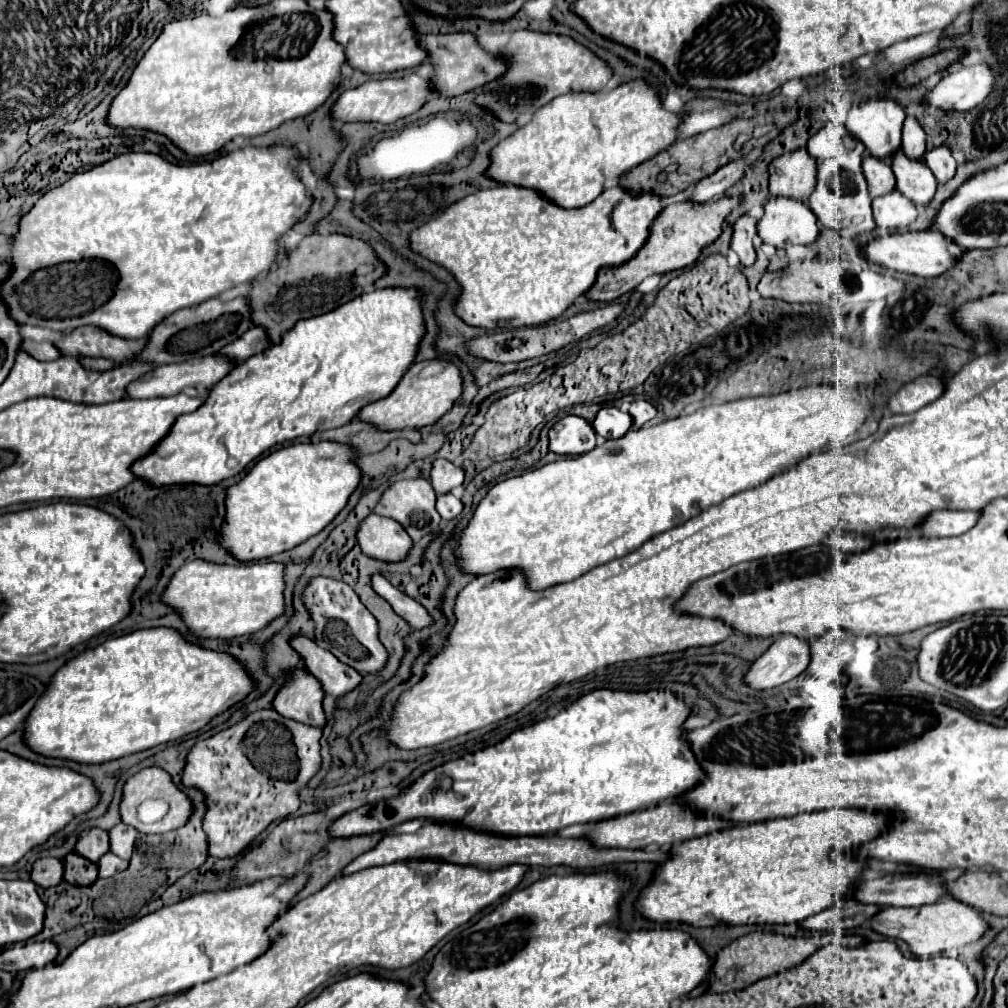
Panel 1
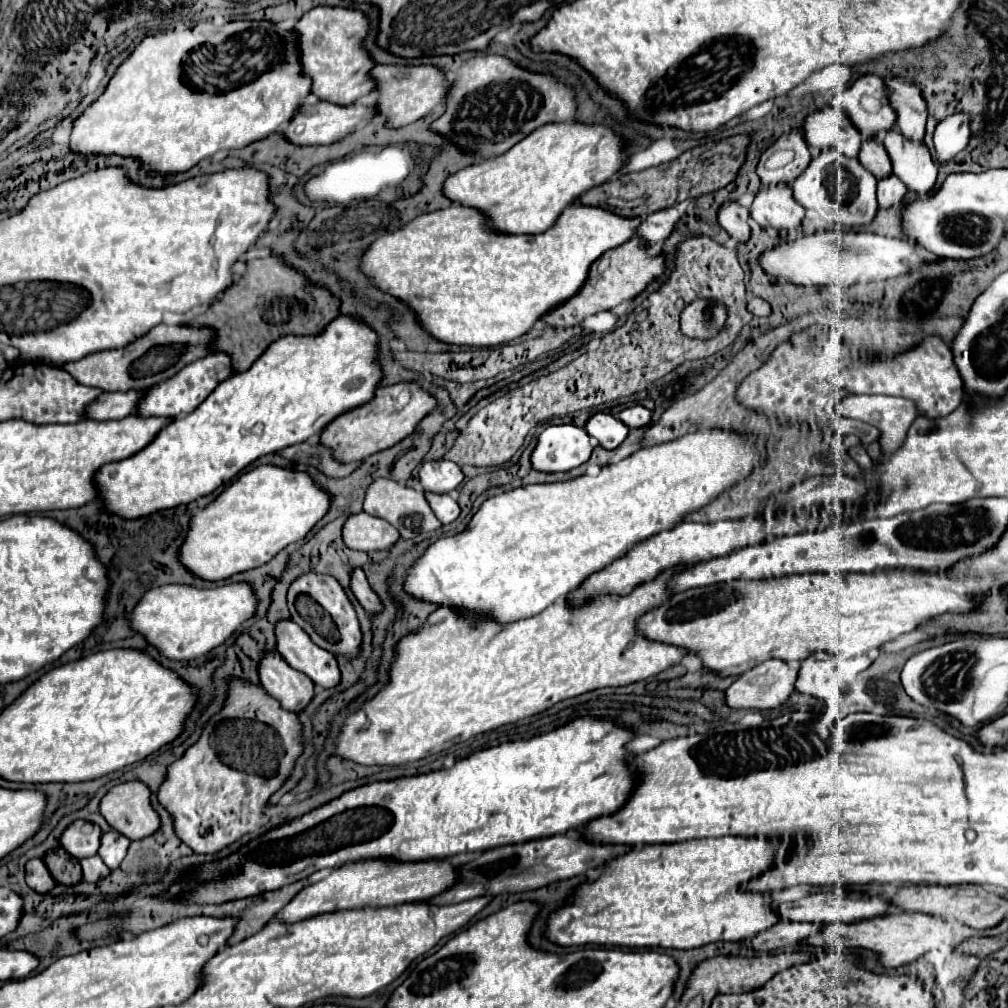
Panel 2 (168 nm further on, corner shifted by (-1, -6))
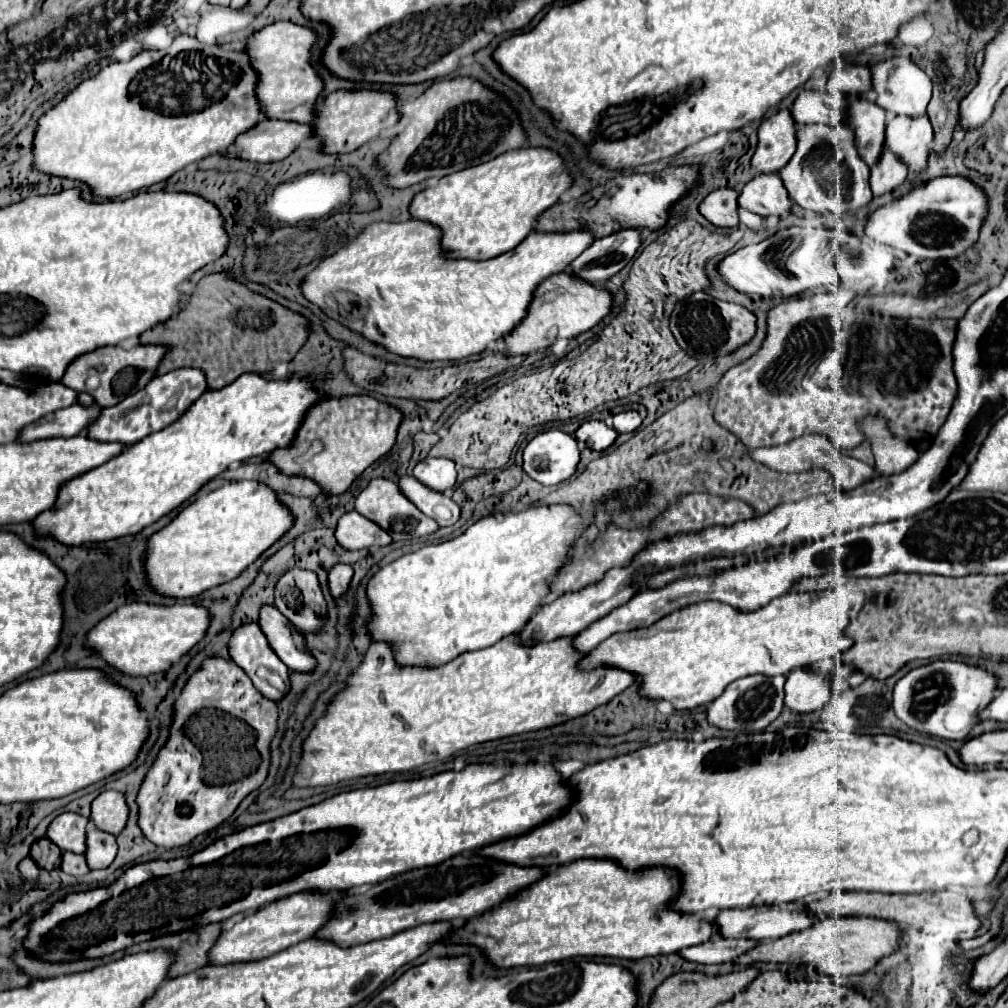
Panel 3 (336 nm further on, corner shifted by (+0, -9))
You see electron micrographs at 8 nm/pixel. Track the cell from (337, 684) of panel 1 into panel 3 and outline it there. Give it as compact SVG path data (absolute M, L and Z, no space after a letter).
M276 606L260 608L258 626L264 632L270 648L290 670L308 672L316 666L316 660L306 650L306 640L302 632L296 630L294 624L284 618Z

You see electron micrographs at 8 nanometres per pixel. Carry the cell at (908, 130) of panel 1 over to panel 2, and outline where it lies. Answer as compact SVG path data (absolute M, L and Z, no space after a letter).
M885 79L885 83L891 89L891 103L897 111L897 129L911 141L923 141L927 109L919 89L905 79Z

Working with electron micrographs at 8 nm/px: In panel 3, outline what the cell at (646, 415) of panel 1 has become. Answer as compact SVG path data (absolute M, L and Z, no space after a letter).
M634 410L620 412L620 414L616 414L612 420L614 420L614 430L616 430L618 434L634 432L634 430L636 430L636 428L642 424L640 414L638 414L638 412L634 412Z

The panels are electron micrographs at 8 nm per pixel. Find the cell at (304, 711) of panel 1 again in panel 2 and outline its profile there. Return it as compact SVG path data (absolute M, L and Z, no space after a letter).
M269 653L261 659L259 677L267 695L291 713L301 713L315 697L315 683L285 663L279 653Z

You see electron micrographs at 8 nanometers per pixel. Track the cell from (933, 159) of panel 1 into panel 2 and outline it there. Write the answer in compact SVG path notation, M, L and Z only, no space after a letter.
M957 113L943 119L935 129L933 141L935 141L935 153L937 153L937 167L941 167L967 147L969 117L965 117L963 113Z

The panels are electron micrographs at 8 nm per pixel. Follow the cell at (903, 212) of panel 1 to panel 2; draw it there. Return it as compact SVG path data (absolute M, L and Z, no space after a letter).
M891 175L887 179L881 179L879 185L877 185L877 203L879 203L879 209L889 209L889 207L901 205L905 195L907 195L907 187L895 175Z

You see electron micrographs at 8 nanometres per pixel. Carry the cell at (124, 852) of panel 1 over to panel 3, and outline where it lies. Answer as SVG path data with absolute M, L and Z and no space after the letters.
M92 826L88 828L84 858L88 860L90 870L108 868L112 864L112 860L116 858L116 852L118 852L118 844L112 834L92 828Z

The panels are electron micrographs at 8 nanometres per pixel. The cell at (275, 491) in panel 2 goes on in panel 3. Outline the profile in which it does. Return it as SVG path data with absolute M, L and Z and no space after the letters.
M228 482L222 488L190 502L170 524L154 532L148 538L148 556L144 572L150 588L166 598L194 598L202 592L220 586L236 578L246 566L250 566L266 548L284 536L294 524L292 514L278 502L276 492L260 482Z

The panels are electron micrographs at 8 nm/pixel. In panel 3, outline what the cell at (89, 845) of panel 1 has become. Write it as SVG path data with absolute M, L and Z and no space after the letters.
M64 812L50 822L46 836L60 850L80 854L86 850L86 846L84 846L86 844L86 824L88 824L88 818L84 818L76 812Z

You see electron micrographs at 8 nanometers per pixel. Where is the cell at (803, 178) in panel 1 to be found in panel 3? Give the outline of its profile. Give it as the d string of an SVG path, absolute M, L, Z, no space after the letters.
M780 110L758 128L758 148L752 156L756 172L778 172L796 152L796 122L790 110Z

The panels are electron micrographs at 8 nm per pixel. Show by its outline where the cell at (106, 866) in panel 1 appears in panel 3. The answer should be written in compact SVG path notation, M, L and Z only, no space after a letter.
M62 852L62 864L60 870L66 874L74 874L74 876L84 876L90 872L86 858L80 854L72 854L72 852Z

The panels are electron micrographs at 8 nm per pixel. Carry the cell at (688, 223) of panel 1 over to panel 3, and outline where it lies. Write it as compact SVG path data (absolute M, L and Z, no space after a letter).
M556 274L544 280L540 288L536 288L532 296L532 304L528 306L528 316L520 322L520 328L514 328L504 338L504 356L532 354L540 348L548 348L556 342L556 338L574 338L592 326L596 326L612 308L612 296L602 288L594 288L572 274Z

